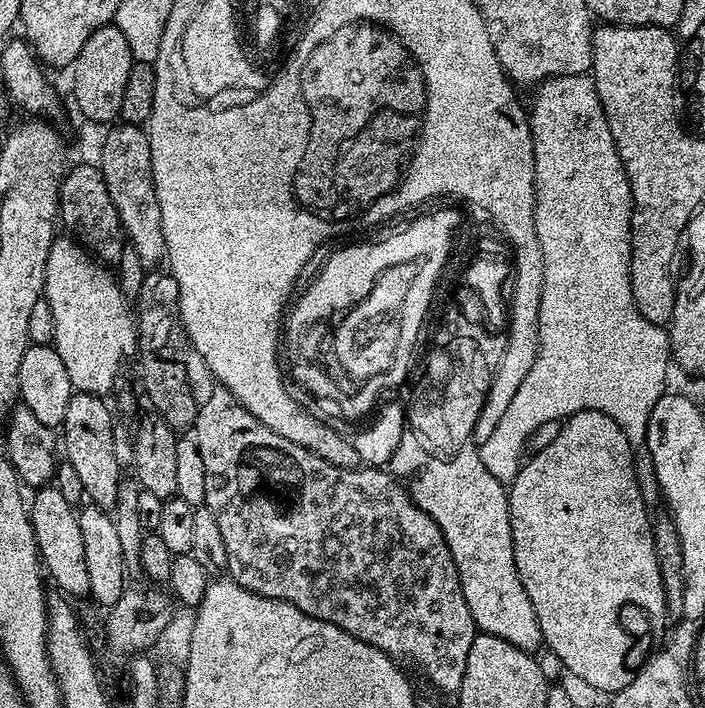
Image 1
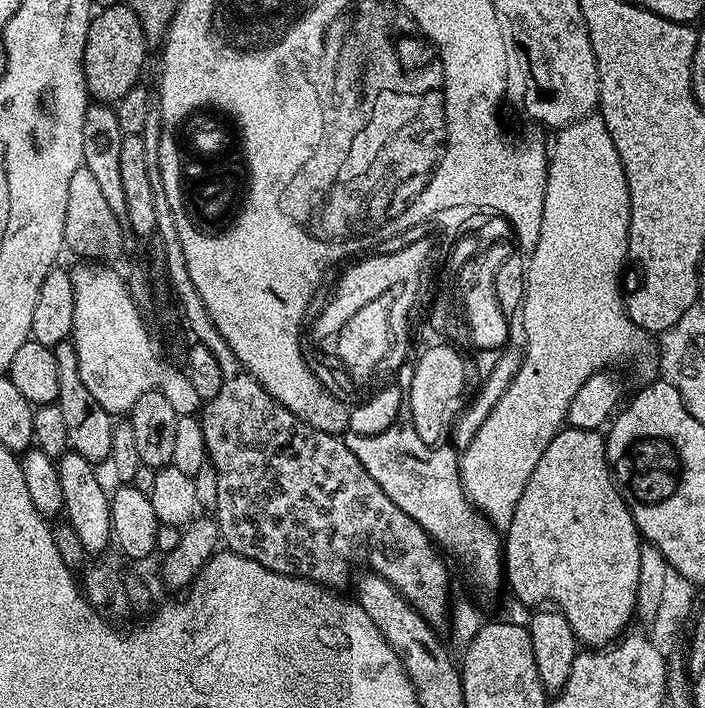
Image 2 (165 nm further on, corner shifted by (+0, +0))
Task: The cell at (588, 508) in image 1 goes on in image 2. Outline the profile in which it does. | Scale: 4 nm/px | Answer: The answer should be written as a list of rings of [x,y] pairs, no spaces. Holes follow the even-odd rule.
[[[565,426],[557,432],[556,437],[542,450],[542,458],[538,458],[538,466],[534,466],[534,474],[530,474],[530,482],[522,490],[522,498],[518,498],[518,506],[514,506],[514,518],[510,518],[510,526],[502,540],[504,554],[504,567],[506,569],[507,587],[512,587],[512,592],[524,604],[532,606],[551,606],[560,612],[570,622],[577,641],[584,646],[603,646],[615,641],[633,623],[636,610],[636,595],[638,594],[639,550],[642,537],[636,528],[634,518],[620,497],[620,490],[612,478],[612,470],[608,467],[608,446],[605,437],[596,430],[582,430]]]

